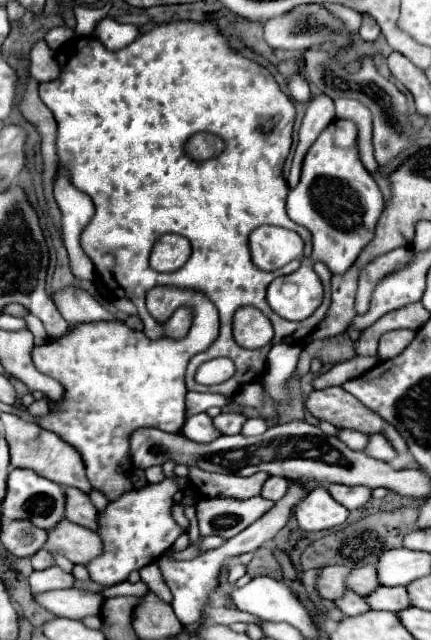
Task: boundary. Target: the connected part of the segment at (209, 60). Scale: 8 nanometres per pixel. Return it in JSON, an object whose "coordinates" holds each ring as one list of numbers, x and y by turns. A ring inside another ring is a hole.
{"coordinates":[[176,22,156,26,146,36,138,36,132,44,116,52,106,50,106,46,98,38,76,38,72,50,64,50,62,46,56,52,56,58,60,62,60,76,52,82,40,84,40,98,58,122,56,148,60,166,66,166,70,170,72,184,86,192,96,208,96,214,82,232,82,250,94,262,104,284,118,298,128,298,136,304,138,314,144,322,144,334,152,340,160,336,170,336,170,324,158,324,146,312,144,296,150,288,170,284,206,292,206,296,216,304,220,312,220,334,208,350,198,352,190,358,186,368,186,388,194,392,214,392,232,398,246,382,262,378,262,368,270,350,270,346,246,350,234,342,232,316,238,308,254,306,272,322,274,338,270,344,302,344,302,340,308,338,312,330,322,322,330,304,332,274,328,272,326,264,314,262,312,268,320,276,324,286,324,300,318,310,310,318,296,324,280,320,280,316,272,316,272,312,268,312,268,304,264,304,264,292,276,276,294,272,300,266,300,260,294,260,276,272,262,272,256,270,256,266,252,264,248,250,248,236,252,234,252,230,262,224,272,224,298,232,304,240,304,256,310,256,312,252,310,232,304,226,294,224,286,214,288,184,282,178,282,168,292,146,292,126,296,116,294,102,278,88,274,76,268,70,230,50,226,38,220,36,218,30,210,24],[202,130,214,132,226,142,226,150,220,154,220,158,196,162,186,156,184,144,188,136],[168,232,186,236,192,244,192,254,188,262,174,274,158,274,148,266,148,254,154,242],[218,356,230,358,236,364,236,374,218,386,196,384,194,374,198,366]]}

